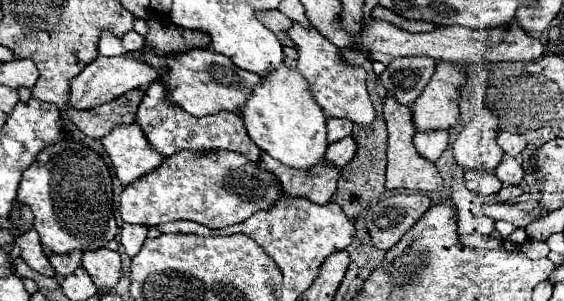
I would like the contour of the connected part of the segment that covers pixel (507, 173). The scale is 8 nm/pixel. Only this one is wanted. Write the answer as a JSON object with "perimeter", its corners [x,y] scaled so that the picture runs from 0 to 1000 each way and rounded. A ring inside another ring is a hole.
{"perimeter":[[[895,515],[885,542],[885,555],[878,555],[878,581],[892,601],[892,615],[920,615],[927,601],[927,555],[924,535],[917,522]]]}

